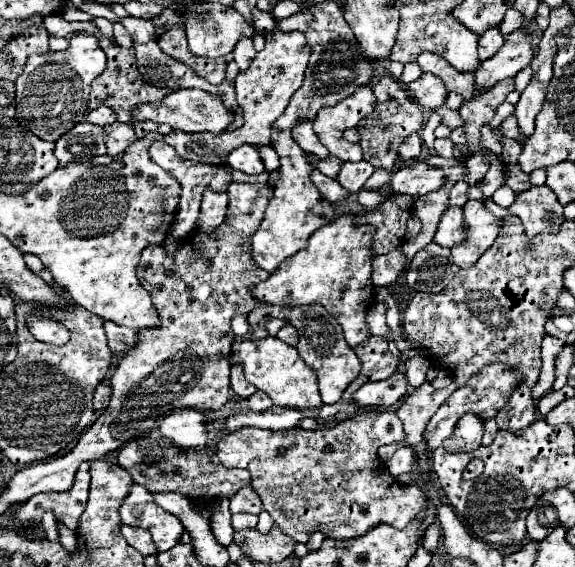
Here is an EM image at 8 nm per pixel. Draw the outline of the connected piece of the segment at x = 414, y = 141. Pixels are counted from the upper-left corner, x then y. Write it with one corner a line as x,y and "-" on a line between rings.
418,135
408,137
408,139
400,145
400,149
398,149
398,157
400,157
400,161
404,161
404,163
418,159
420,153
422,153
422,143
420,143
420,137
418,137

